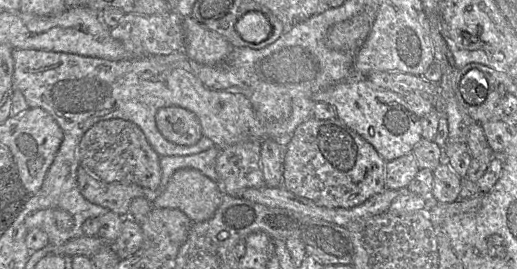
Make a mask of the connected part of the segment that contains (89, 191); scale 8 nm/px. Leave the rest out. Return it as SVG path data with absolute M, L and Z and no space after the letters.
M79 165L77 182L81 194L121 217L129 216L129 206L134 198L145 197L144 189L135 184L107 183L99 180Z

